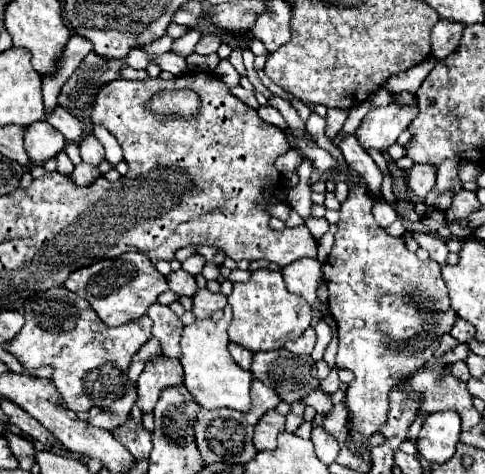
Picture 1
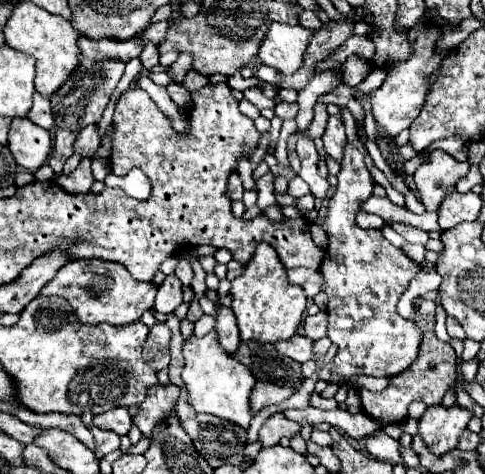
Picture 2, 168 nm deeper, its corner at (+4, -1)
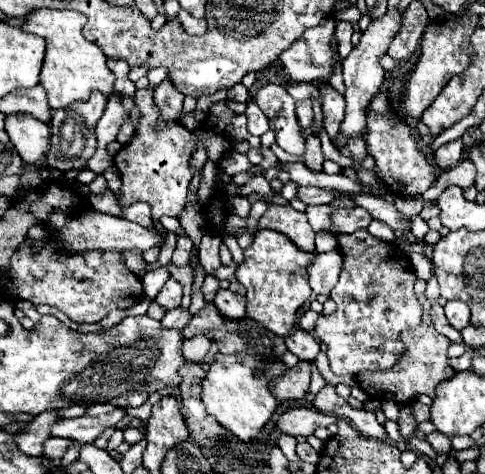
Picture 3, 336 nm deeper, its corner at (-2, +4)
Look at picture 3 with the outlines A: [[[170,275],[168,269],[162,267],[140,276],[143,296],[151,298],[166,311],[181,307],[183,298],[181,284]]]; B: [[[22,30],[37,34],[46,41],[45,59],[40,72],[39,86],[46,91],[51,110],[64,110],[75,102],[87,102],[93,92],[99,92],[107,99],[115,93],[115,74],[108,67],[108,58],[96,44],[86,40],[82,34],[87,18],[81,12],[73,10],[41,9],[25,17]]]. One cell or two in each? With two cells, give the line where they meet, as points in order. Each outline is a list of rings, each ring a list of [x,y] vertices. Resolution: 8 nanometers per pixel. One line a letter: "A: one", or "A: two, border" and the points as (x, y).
A: two, border (171, 277), (163, 284), (153, 299)
B: one

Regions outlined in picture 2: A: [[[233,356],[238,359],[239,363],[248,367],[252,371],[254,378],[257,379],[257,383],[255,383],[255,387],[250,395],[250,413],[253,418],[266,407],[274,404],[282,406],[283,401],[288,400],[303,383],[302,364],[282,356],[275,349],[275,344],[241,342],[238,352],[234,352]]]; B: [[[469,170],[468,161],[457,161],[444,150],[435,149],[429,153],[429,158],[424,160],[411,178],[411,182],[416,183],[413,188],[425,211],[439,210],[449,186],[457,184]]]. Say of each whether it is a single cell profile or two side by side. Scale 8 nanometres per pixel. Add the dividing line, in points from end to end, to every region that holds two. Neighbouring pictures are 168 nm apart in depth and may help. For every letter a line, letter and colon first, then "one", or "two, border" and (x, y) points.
A: two, border (257, 381), (273, 382), (295, 389)
B: one

